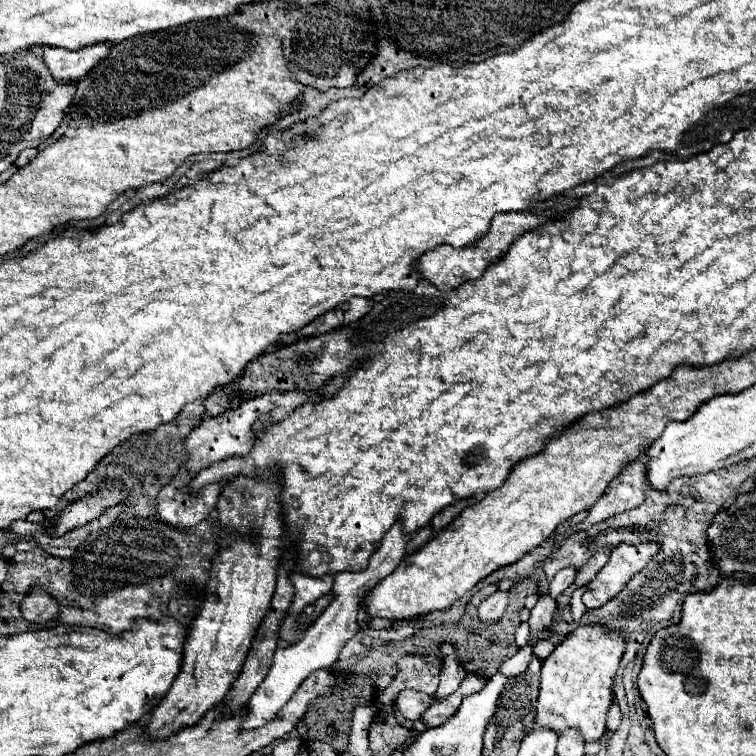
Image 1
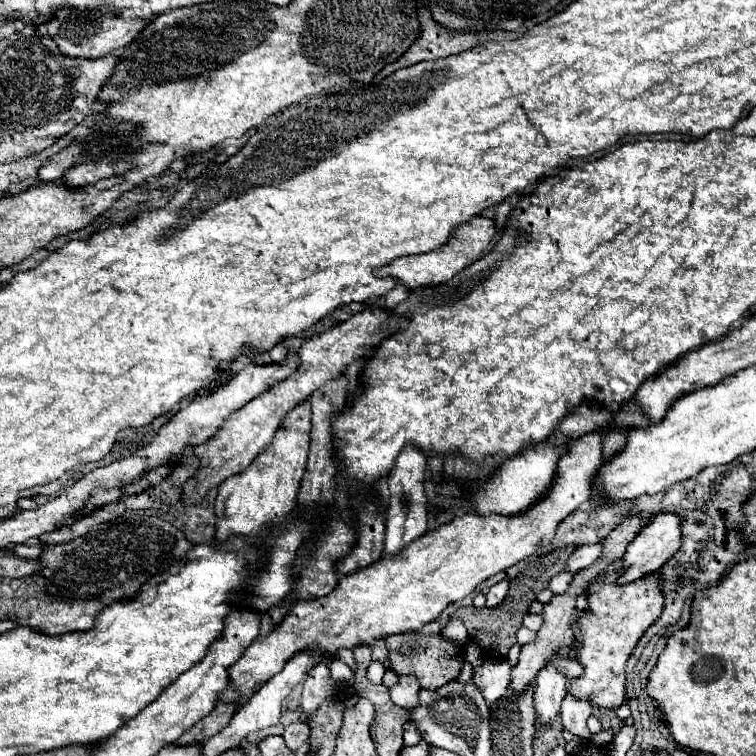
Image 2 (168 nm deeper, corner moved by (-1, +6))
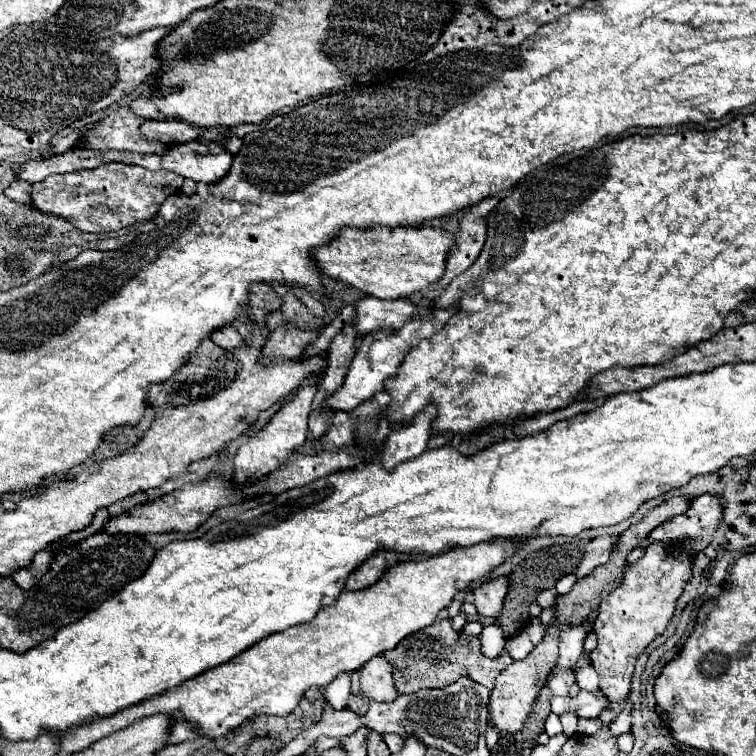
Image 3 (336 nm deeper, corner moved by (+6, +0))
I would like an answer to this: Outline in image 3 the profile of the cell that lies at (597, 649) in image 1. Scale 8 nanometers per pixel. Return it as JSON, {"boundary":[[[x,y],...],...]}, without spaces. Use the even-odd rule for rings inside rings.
{"boundary":[[[650,544],[646,554],[626,566],[622,582],[602,600],[594,632],[598,636],[598,646],[592,650],[592,666],[600,676],[600,690],[610,702],[624,702],[630,692],[630,680],[634,674],[634,662],[638,654],[668,626],[676,598],[682,594],[686,580],[690,580],[690,560],[692,556],[668,556],[666,548],[660,544]]]}

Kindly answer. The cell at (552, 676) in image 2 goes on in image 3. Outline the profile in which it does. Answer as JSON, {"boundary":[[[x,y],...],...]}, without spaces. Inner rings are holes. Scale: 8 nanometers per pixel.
{"boundary":[[[560,624],[560,630],[562,630],[560,632],[560,658],[558,658],[556,666],[548,672],[546,680],[550,680],[552,676],[556,676],[564,670],[570,670],[578,662],[578,658],[582,654],[586,632],[588,632],[588,628],[584,628],[584,626],[572,626],[570,628],[564,624]]]}

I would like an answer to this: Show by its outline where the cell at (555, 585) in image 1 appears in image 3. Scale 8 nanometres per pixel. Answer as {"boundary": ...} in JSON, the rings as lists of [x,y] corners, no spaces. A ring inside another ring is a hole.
{"boundary":[[[604,536],[604,538],[594,538],[588,546],[586,546],[586,552],[584,552],[584,558],[582,558],[582,562],[578,564],[578,568],[576,568],[576,578],[582,578],[582,576],[586,576],[590,570],[594,570],[596,566],[600,566],[600,564],[604,564],[606,560],[608,560],[608,556],[610,556],[610,548],[614,546],[614,542],[612,542],[612,538],[608,538],[608,536]]]}

